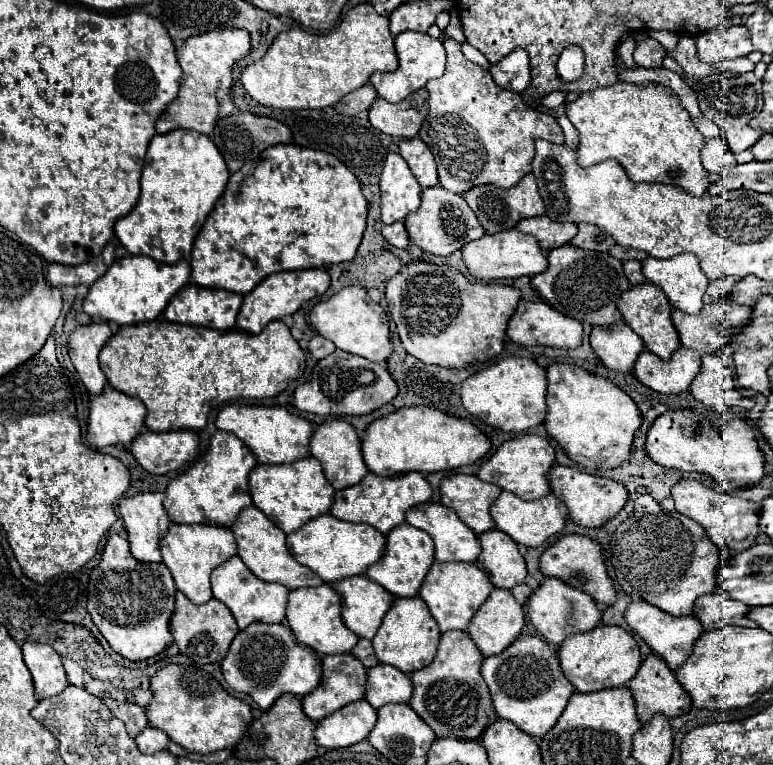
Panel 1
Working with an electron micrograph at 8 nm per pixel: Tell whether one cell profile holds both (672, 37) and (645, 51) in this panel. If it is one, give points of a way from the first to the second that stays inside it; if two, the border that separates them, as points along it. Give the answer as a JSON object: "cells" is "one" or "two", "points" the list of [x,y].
{"cells":"two","points":[[649,35],[652,38],[654,38],[654,40],[660,42],[660,44],[662,44],[662,46],[664,46],[664,48],[669,53]]}

